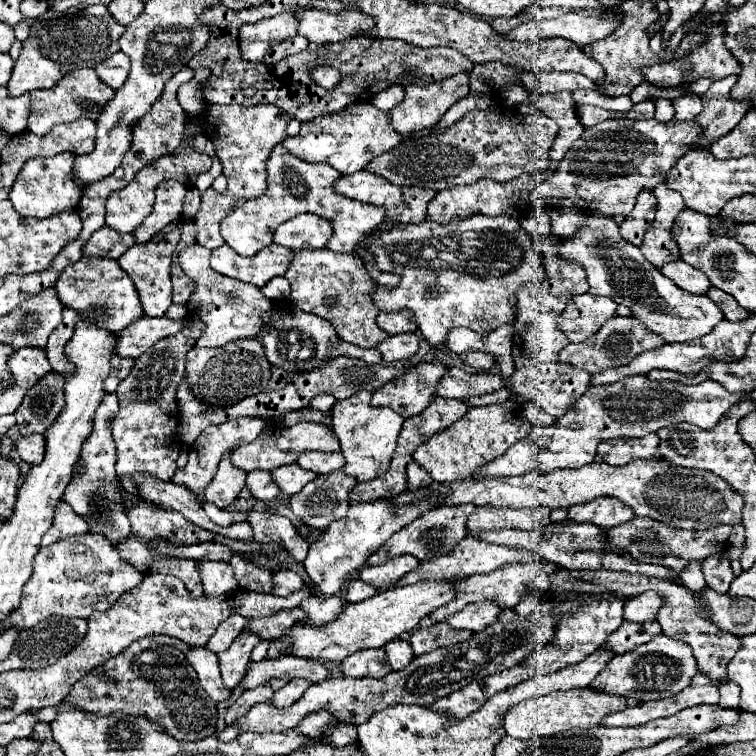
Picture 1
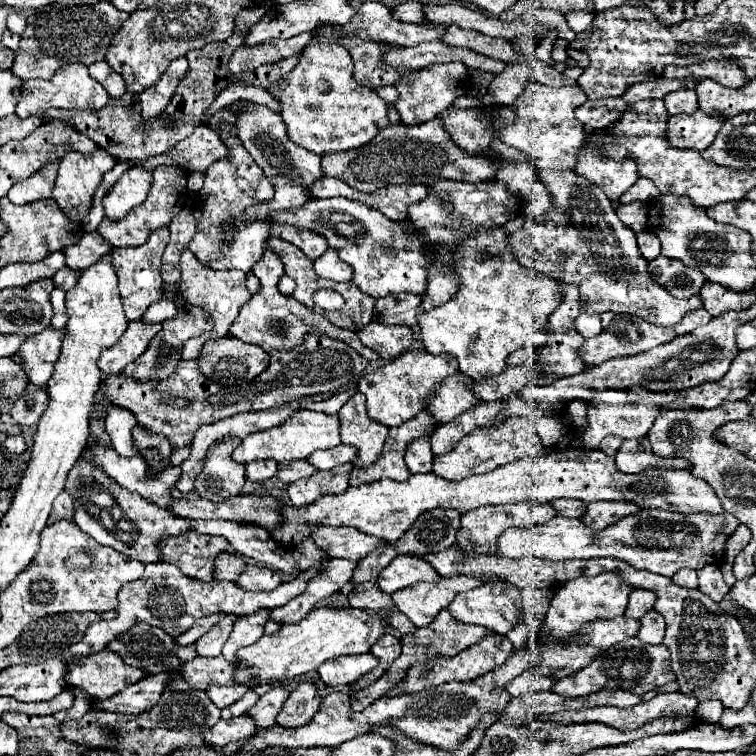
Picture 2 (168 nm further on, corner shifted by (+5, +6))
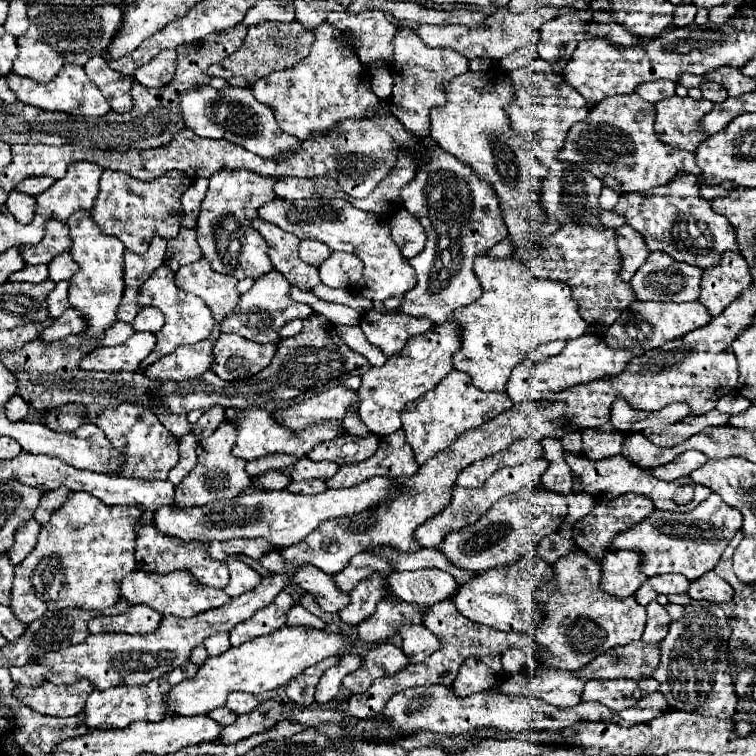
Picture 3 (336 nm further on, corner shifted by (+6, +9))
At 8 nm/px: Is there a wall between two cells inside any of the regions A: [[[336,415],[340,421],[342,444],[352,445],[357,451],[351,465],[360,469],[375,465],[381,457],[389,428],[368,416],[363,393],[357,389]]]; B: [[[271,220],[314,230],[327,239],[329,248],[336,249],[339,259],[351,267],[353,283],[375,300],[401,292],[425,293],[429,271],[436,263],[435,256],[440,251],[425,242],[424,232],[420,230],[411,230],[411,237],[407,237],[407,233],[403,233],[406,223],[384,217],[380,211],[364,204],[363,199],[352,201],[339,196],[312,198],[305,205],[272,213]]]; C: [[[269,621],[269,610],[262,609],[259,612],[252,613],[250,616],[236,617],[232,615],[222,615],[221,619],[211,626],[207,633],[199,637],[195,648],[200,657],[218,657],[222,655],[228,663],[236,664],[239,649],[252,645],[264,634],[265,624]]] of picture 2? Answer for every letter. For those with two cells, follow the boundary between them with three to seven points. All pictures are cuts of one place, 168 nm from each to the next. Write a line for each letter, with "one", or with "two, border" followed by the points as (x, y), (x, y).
A: one
B: one
C: two, border (235, 618), (231, 632), (221, 649), (221, 654)

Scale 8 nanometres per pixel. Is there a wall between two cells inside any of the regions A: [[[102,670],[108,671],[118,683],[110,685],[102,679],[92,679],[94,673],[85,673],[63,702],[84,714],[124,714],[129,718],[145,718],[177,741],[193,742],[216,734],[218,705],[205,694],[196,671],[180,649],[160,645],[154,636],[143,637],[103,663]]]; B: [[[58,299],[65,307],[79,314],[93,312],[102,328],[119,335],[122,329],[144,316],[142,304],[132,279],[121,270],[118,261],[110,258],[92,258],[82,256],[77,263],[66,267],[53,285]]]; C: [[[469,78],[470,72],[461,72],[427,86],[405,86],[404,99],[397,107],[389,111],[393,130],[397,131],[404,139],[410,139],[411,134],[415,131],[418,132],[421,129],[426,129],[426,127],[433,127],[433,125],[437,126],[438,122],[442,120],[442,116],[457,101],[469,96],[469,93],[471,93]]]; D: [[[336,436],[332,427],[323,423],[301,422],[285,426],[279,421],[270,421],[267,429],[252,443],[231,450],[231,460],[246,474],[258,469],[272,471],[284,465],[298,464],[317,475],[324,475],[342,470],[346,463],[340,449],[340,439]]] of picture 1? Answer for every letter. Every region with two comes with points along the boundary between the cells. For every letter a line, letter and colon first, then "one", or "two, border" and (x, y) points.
A: one
B: one
C: one
D: two, border (340, 452), (305, 451), (297, 459), (297, 463)

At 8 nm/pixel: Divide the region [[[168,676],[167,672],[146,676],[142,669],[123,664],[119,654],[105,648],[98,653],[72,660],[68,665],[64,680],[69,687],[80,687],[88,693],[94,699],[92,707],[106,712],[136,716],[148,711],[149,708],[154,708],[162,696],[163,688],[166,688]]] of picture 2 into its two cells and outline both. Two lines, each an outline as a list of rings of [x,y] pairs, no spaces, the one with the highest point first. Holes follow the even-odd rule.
[[[105,648],[72,660],[64,680],[69,687],[80,687],[98,701],[113,697],[144,677],[146,674],[142,669],[123,664],[119,654]]]
[[[167,672],[148,675],[138,683],[128,685],[113,697],[94,701],[91,705],[106,712],[136,716],[148,711],[149,708],[154,708],[162,696],[163,688],[166,688],[168,676]]]

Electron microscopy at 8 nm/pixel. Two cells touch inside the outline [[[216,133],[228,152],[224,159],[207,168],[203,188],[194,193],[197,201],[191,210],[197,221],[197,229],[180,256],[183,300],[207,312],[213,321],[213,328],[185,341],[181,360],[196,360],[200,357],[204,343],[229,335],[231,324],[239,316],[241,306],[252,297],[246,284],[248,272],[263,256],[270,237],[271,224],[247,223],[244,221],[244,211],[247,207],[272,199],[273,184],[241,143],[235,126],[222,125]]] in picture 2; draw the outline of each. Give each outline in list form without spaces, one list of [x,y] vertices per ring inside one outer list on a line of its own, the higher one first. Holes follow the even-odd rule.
[[[222,125],[216,133],[228,152],[224,159],[207,168],[203,188],[194,193],[197,201],[195,208],[191,210],[197,221],[197,229],[187,248],[195,254],[196,260],[207,265],[207,268],[236,269],[248,274],[268,247],[271,224],[247,223],[244,221],[244,211],[247,207],[272,199],[274,187],[241,143],[235,126]]]
[[[185,248],[181,252],[180,270],[180,290],[183,300],[188,301],[190,305],[196,305],[200,309],[203,309],[213,321],[213,328],[209,332],[192,337],[192,339],[185,341],[183,344],[181,360],[196,360],[200,357],[204,343],[229,335],[231,324],[239,316],[241,306],[250,301],[252,294],[247,289],[246,280],[248,274],[236,269],[218,270],[207,268],[207,265],[200,264],[196,260],[195,254],[189,248]]]

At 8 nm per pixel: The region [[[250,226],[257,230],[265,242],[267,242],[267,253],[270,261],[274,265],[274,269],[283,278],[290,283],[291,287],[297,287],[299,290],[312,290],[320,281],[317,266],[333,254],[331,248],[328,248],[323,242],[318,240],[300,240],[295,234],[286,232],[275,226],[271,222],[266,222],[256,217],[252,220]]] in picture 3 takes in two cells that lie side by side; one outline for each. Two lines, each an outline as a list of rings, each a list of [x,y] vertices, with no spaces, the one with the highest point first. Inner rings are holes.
[[[256,217],[250,226],[257,230],[265,242],[267,253],[274,269],[290,283],[291,287],[299,290],[312,290],[320,281],[318,269],[304,262],[299,257],[298,246],[300,238],[295,234],[286,232],[271,222]]]
[[[302,240],[298,246],[298,253],[304,262],[317,267],[322,261],[329,258],[333,251],[318,240]]]

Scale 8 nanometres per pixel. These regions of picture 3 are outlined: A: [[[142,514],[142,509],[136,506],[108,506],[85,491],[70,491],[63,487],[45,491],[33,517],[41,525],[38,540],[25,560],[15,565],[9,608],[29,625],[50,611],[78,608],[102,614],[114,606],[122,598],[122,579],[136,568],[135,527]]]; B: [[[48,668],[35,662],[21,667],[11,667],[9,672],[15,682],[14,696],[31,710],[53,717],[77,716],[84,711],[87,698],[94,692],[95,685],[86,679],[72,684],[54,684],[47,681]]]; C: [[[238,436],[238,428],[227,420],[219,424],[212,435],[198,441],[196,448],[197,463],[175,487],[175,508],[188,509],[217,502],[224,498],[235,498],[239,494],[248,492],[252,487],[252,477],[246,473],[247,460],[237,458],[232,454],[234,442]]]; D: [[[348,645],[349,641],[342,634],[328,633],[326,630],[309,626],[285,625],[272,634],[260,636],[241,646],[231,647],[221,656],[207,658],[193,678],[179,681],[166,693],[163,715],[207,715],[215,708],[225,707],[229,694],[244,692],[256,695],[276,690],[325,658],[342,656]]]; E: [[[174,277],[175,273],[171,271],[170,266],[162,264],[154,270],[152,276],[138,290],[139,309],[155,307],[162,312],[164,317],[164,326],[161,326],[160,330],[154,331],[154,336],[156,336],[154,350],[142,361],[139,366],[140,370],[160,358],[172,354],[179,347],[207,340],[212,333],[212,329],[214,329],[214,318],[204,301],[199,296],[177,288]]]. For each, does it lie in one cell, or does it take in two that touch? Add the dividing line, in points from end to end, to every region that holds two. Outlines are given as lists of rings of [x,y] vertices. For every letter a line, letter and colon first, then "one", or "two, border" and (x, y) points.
A: two, border (70, 491), (62, 505), (41, 525)
B: two, border (46, 681), (36, 685), (16, 686)
C: one
D: one
E: one

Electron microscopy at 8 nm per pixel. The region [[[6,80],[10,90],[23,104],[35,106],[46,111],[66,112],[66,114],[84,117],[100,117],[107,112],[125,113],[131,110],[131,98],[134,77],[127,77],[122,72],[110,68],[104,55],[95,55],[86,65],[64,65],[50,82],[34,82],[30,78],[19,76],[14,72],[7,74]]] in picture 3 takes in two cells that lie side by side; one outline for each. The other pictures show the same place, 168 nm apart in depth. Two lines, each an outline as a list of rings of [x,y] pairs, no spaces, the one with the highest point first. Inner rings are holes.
[[[95,55],[83,66],[91,82],[95,82],[102,95],[110,103],[111,111],[125,113],[131,110],[131,98],[134,77],[127,77],[122,72],[110,68],[104,55]]]
[[[64,65],[58,74],[50,82],[34,82],[30,78],[19,76],[14,72],[7,74],[6,80],[10,90],[23,104],[35,106],[46,111],[66,112],[66,114],[80,115],[84,117],[100,117],[111,112],[110,103],[100,92],[95,82],[90,81],[84,67],[77,65]]]

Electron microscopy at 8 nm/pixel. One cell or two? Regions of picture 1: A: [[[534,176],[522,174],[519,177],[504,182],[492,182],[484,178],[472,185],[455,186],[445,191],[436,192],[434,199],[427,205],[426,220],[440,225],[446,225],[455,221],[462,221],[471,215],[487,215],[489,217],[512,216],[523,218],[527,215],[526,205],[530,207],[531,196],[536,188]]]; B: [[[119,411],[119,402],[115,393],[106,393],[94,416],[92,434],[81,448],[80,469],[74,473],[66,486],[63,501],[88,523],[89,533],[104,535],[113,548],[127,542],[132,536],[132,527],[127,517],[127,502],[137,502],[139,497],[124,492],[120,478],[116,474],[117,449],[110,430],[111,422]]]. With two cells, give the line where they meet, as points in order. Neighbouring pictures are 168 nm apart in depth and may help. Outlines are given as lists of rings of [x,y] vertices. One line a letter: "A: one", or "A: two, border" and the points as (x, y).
A: one
B: one

